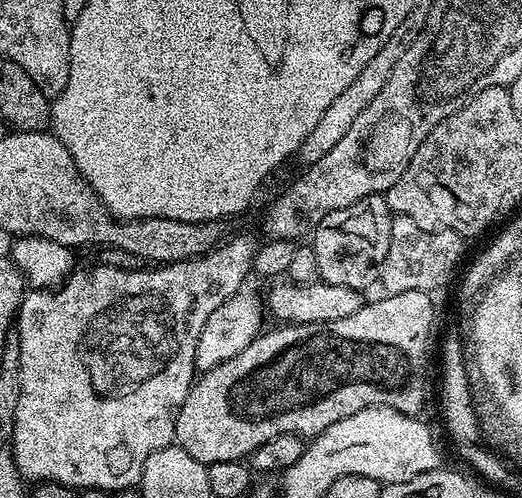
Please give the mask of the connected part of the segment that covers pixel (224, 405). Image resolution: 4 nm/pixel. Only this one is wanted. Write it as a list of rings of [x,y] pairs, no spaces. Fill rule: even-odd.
[[[403,291],[402,293],[391,293],[382,296],[382,301],[373,301],[362,304],[355,315],[347,315],[347,319],[339,319],[331,323],[307,323],[306,325],[282,324],[281,329],[273,329],[262,332],[239,355],[219,363],[213,369],[206,369],[194,380],[193,386],[189,388],[187,399],[183,407],[177,413],[177,422],[173,436],[176,444],[187,455],[199,459],[208,467],[220,461],[238,461],[248,458],[267,439],[275,439],[280,433],[294,433],[302,439],[318,437],[331,423],[339,423],[339,419],[347,419],[347,415],[355,415],[355,411],[363,411],[363,407],[391,407],[400,413],[406,413],[409,417],[424,414],[425,404],[435,393],[435,354],[439,349],[439,331],[437,333],[437,309],[433,306],[434,298],[423,291]]]

